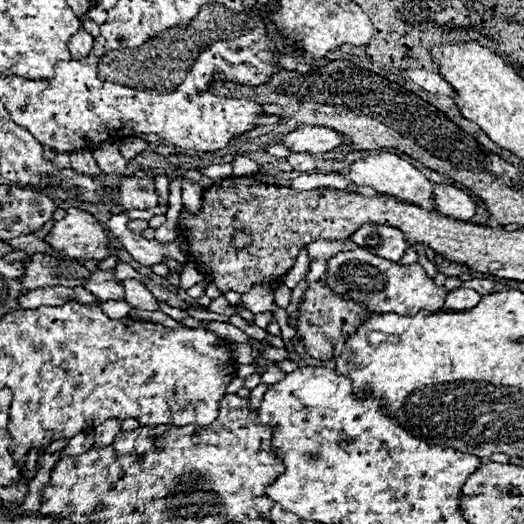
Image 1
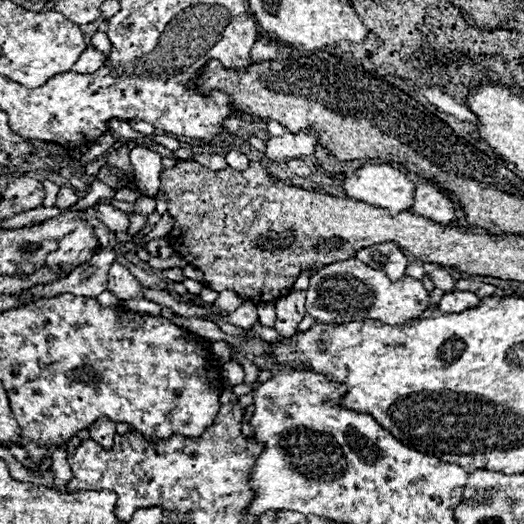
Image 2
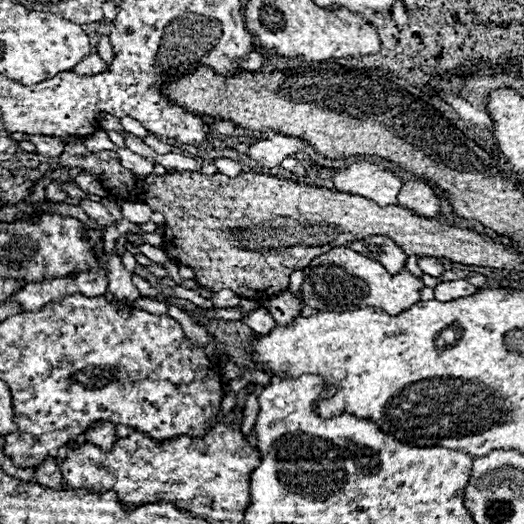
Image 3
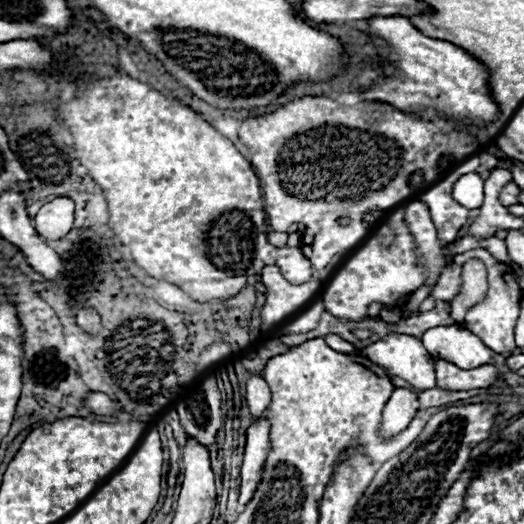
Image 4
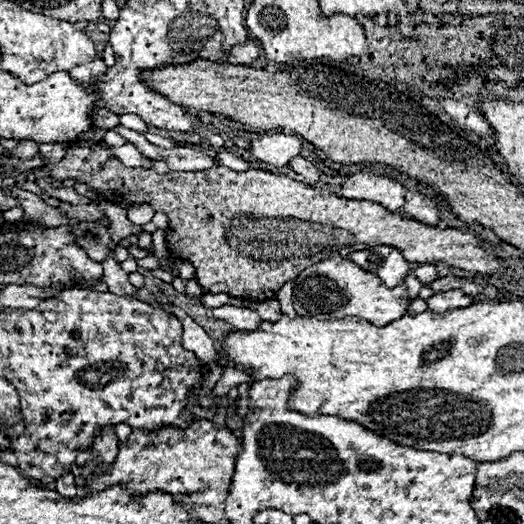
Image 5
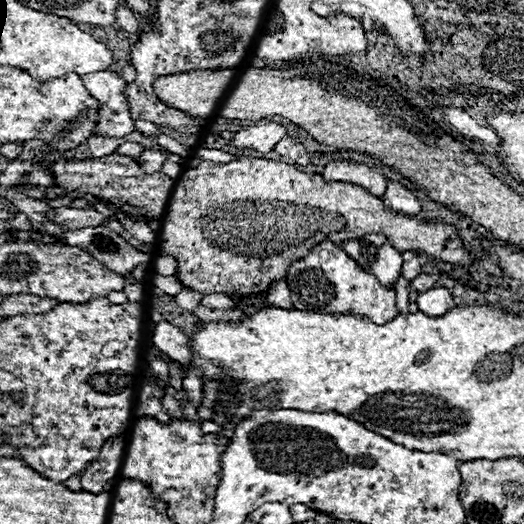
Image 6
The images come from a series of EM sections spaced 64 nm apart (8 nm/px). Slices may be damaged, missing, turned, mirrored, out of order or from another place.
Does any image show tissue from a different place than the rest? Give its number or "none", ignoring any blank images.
4

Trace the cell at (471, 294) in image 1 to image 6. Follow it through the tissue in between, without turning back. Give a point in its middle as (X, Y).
(437, 302)

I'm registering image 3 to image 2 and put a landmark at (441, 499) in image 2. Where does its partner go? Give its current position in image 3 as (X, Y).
(447, 488)

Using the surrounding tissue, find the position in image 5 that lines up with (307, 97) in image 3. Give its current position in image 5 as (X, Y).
(308, 95)

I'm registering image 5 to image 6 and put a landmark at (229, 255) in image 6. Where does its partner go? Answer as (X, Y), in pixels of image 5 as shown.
(240, 260)

